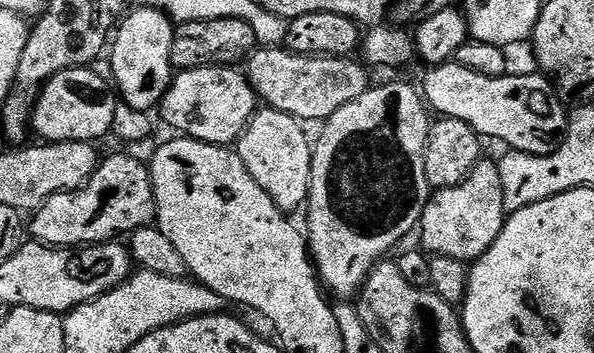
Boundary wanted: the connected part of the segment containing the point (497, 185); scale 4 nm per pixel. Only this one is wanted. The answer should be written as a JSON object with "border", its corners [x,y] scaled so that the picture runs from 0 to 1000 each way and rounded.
{"border":[[[815,445],[785,513],[763,530],[742,530],[722,561],[707,618],[704,669],[714,686],[710,700],[715,714],[769,734],[788,751],[810,734],[818,705],[838,683],[850,618],[842,476],[830,453],[827,462],[822,445]]]}

